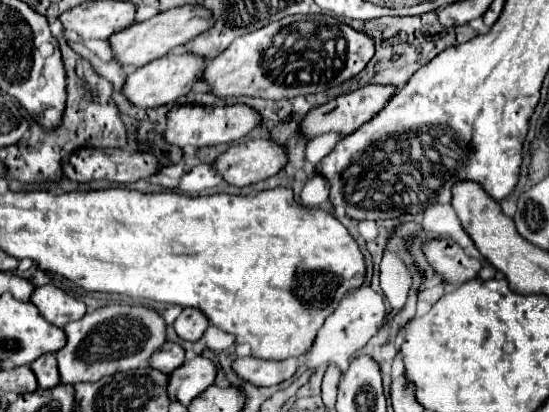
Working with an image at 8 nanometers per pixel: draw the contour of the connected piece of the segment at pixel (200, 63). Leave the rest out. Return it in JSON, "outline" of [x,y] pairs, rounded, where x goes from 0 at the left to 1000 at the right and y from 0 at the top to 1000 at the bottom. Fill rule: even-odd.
{"outline":[[[317,124],[262,163],[251,163],[240,182],[233,182],[226,201],[226,231],[251,260],[291,260],[317,250],[321,240],[346,226],[350,211],[368,192],[368,163],[375,163],[375,143],[368,133],[346,124]]]}

